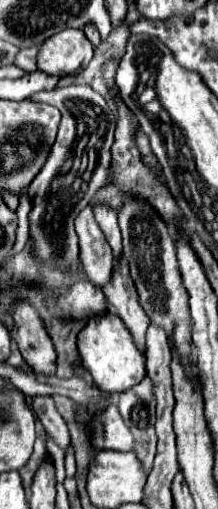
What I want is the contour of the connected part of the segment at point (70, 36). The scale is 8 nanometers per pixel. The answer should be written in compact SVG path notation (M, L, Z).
M66 29L42 43L38 51L38 69L48 75L68 75L86 67L92 59L92 43L78 29Z

